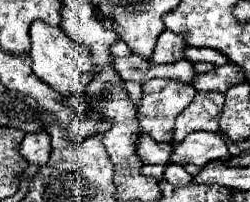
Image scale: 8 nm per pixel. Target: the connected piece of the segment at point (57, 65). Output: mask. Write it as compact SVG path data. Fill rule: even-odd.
M35 21L29 29L29 35L33 73L61 95L81 95L95 71L89 51L81 47L81 43L73 43L73 39L69 39L69 35L65 35L59 27L53 27L45 21Z

